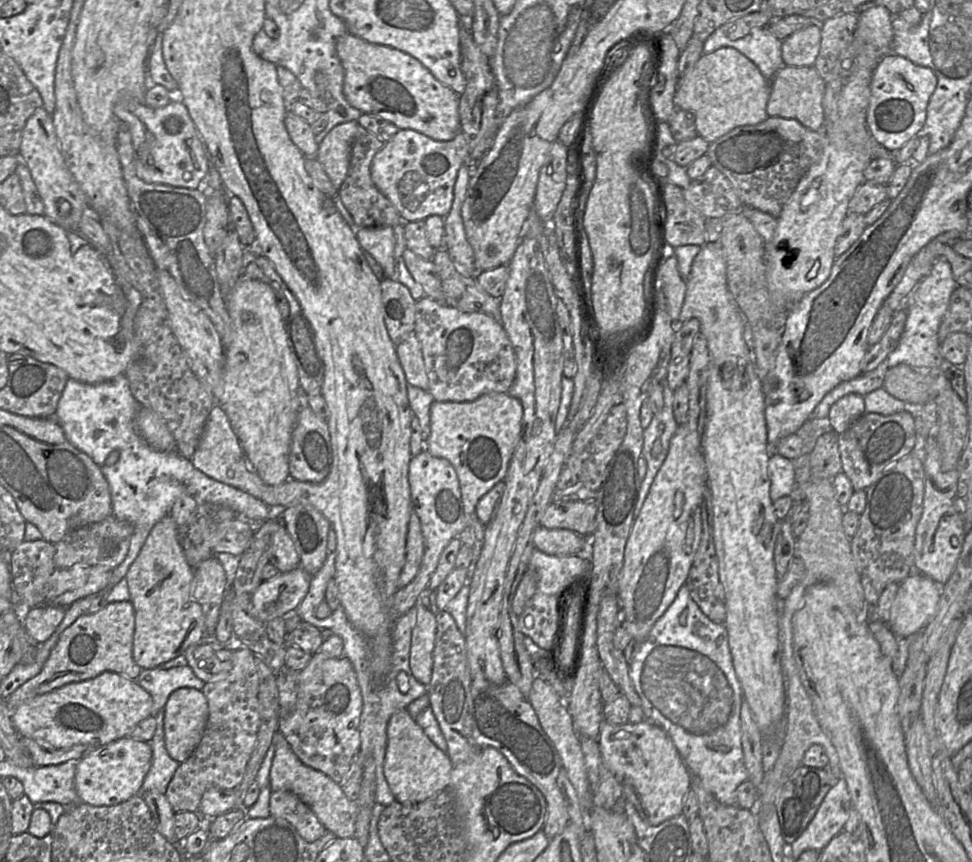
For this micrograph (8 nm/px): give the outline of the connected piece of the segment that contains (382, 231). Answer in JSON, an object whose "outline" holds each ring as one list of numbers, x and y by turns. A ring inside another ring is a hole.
{"outline":[[376,226,357,228,356,237,362,249,370,253,382,267,386,278,396,277,394,257,394,229,393,226]]}

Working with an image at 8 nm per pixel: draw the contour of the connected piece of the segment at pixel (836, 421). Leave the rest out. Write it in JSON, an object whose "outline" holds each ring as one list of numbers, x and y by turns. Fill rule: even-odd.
{"outline":[[850,393,831,406,828,417,833,430,840,435,864,412,864,396]]}

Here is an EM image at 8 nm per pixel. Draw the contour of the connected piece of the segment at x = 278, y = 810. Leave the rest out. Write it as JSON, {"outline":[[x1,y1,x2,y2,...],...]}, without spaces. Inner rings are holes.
{"outline":[[272,791,269,809,270,815,287,820,307,842,318,840,326,832,309,806,290,791]]}

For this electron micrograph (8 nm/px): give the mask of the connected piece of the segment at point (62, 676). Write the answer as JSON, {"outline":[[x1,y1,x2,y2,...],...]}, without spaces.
{"outline":[[130,600,127,601,119,601,119,602,109,602,105,607,97,611,96,613,84,613,80,617,78,617,70,626,68,626,60,635,58,642,52,649,47,661,45,662,43,668,41,671,34,676,33,678,27,680,23,685,21,685,16,691,14,691,8,698,4,698,6,700,6,705,11,711,12,716,12,710,16,709,19,705,24,703,25,701,28,701,29,699,32,699,38,695,42,695,45,693,48,693,50,691,53,691,55,689,58,689,66,684,73,683,73,682,79,682,84,681,88,679,92,679,99,674,101,674,104,671,113,671,117,672,119,674,122,674,130,679,137,680,138,675,143,670,133,659,133,639,134,639,134,631,135,631,135,609,134,605]]}

